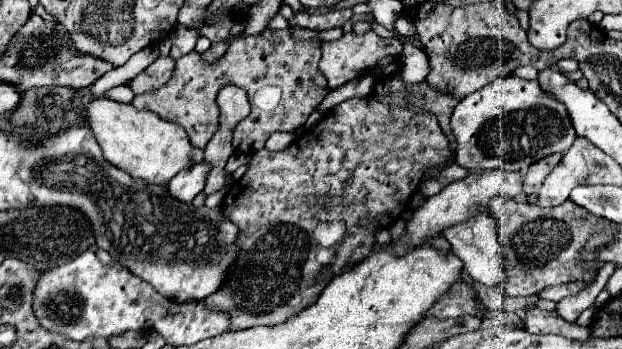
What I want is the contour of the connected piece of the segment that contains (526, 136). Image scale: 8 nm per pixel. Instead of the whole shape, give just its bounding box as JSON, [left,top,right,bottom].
[450,75,576,171]

